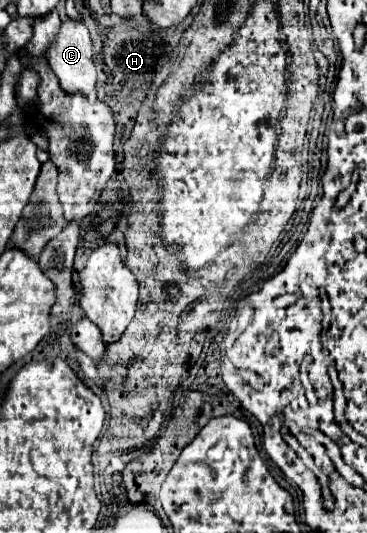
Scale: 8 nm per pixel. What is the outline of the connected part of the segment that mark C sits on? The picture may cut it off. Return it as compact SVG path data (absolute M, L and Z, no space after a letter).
M68 19L60 25L60 31L56 39L50 43L48 51L44 53L48 65L52 67L54 75L60 79L60 85L64 87L66 93L84 93L92 95L96 87L96 69L94 69L94 59L92 59L92 43L90 43L90 33L82 19Z

